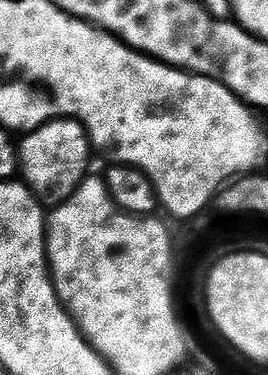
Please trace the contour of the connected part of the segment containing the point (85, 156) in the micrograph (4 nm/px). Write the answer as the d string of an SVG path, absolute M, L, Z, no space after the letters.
M58 119L48 121L46 125L26 132L22 137L25 138L19 141L19 173L24 184L28 185L46 206L61 205L85 182L90 172L89 132L80 121Z

